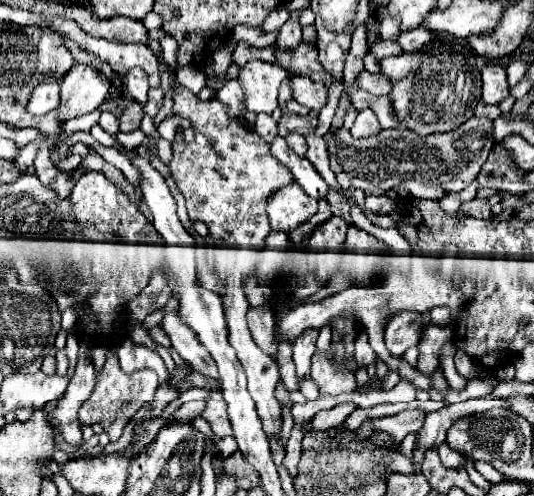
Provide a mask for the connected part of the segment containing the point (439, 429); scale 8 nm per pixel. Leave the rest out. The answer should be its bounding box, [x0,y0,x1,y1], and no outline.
[413,396,509,464]

